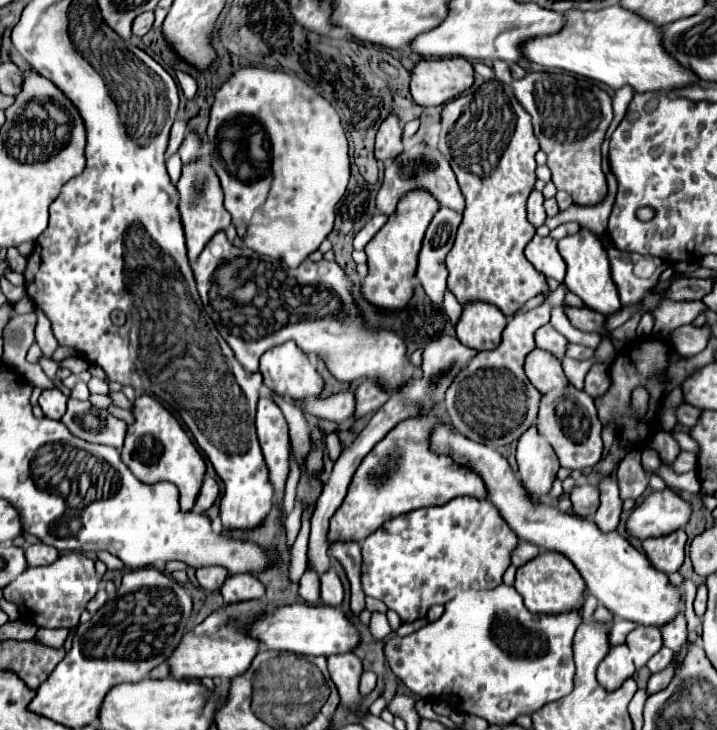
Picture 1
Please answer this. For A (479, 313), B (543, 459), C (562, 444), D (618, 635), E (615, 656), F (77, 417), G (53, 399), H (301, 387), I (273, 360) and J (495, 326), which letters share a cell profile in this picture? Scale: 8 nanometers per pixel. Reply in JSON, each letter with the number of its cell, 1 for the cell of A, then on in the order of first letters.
{"A":1,"B":2,"C":3,"D":4,"E":5,"F":6,"G":7,"H":8,"I":8,"J":1}

